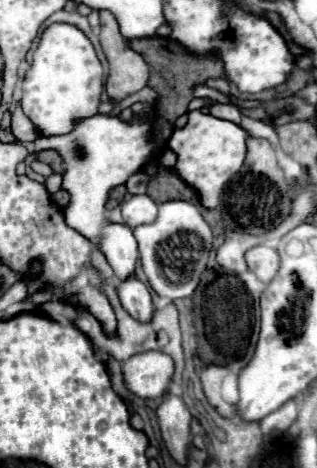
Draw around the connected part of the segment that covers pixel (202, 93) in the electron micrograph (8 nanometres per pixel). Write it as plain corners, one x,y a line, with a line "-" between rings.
198,85
196,91
194,91
194,95
196,95
196,97
208,97
208,99
218,101
218,103
228,103
228,99
226,99
224,95
220,95
218,91
214,91
214,89
206,87
206,85

